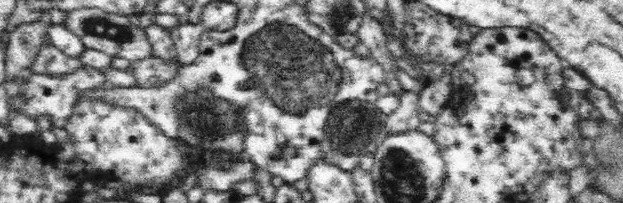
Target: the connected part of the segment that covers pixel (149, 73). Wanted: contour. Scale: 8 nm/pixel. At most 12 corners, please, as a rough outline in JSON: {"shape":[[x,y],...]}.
{"shape":[[178,58],[130,61],[139,87],[160,87],[174,79]]}

